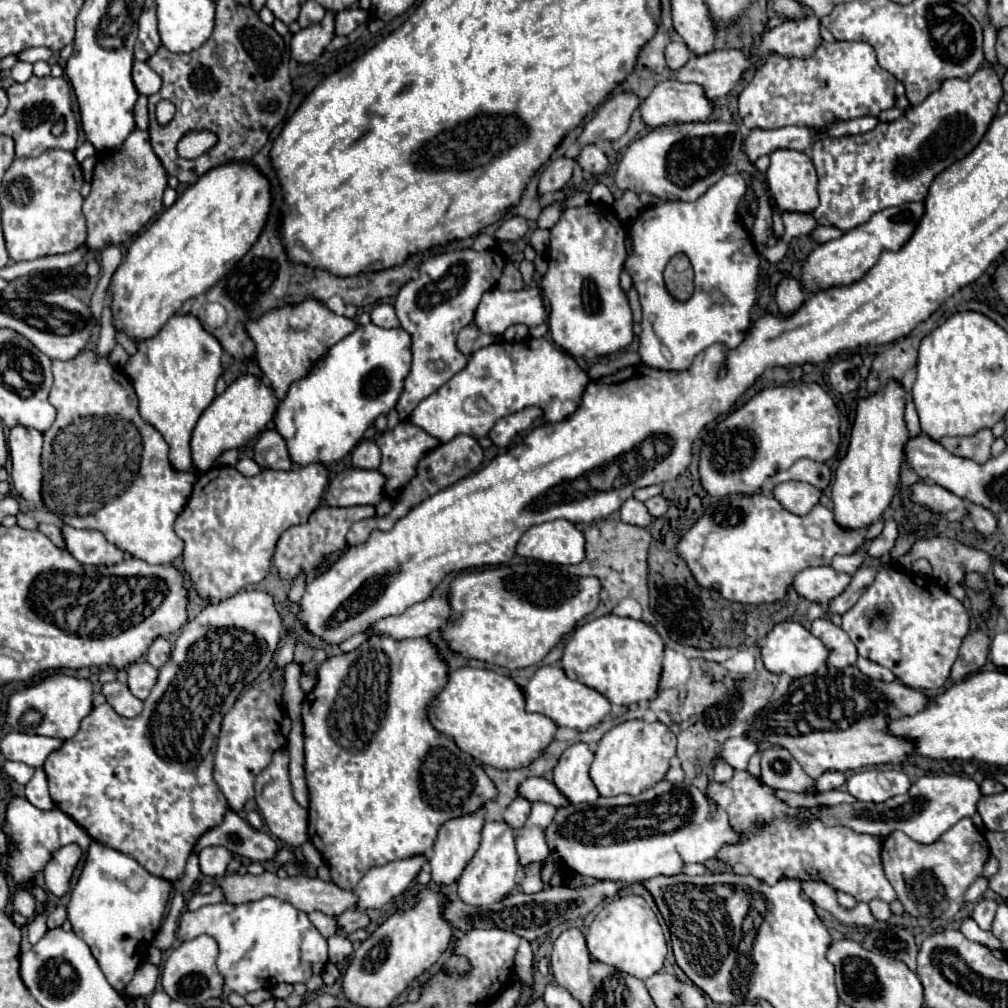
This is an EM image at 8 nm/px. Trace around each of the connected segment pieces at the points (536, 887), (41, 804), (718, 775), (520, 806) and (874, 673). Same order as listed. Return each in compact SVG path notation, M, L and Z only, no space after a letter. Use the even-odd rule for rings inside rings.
M546 860L528 864L528 866L522 868L522 880L520 880L522 892L534 894L534 892L542 890L542 870L544 870L544 866L546 866Z
M36 768L36 774L32 780L26 784L26 798L40 810L50 810L54 808L54 802L48 794L48 784L46 784L46 774L42 768Z
M718 762L716 764L716 770L714 770L714 780L716 782L726 782L728 778L732 778L732 774L734 774L734 768L730 764Z
M516 798L516 800L504 810L502 820L504 820L508 826L512 826L512 828L520 828L520 826L524 826L528 814L530 814L530 802L524 800L524 798Z
M858 658L856 666L862 670L862 674L868 674L870 678L876 678L876 680L882 680L882 682L894 682L896 680L896 676L892 674L892 670L880 666L880 664L868 662L866 658Z

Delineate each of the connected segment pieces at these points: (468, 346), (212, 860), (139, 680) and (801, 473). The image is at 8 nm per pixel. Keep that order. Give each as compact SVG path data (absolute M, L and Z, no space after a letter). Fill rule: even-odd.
M466 326L466 328L462 328L462 330L460 330L458 340L456 340L456 346L458 346L458 350L460 350L462 354L470 356L470 354L472 354L472 352L476 352L478 348L484 348L484 346L486 346L486 338L484 338L484 342L482 342L480 332L476 334L476 328ZM474 338L478 338L478 340L474 342Z
M224 846L204 848L198 856L200 856L200 870L206 876L224 876L226 866L232 858L232 854L228 854L228 850L224 850Z
M134 662L134 664L130 664L126 668L126 672L128 672L128 682L126 684L128 684L130 692L136 698L144 700L150 694L152 686L156 684L158 670L152 664L148 664L148 662Z
M802 458L798 462L792 464L792 468L788 470L780 470L772 476L774 486L788 482L788 480L800 480L806 484L816 486L818 490L824 490L830 484L830 468L822 462L814 462L810 458Z

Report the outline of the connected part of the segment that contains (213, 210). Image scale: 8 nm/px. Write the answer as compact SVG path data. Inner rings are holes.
M248 160L226 162L200 176L196 184L188 186L186 192L170 208L166 208L158 216L158 220L152 222L150 228L146 228L146 232L142 232L134 240L134 244L128 248L124 264L114 272L110 286L114 326L124 328L124 332L134 342L156 336L166 320L176 314L188 298L200 296L210 290L236 262L240 262L240 258L244 258L244 254L254 246L256 238L266 226L270 204L272 184Z

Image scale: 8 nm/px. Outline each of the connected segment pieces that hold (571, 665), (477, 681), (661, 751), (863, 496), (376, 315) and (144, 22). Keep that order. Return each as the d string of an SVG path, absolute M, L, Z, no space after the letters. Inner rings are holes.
M608 614L578 626L570 634L570 640L566 642L564 654L560 658L560 666L570 680L578 680L598 690L612 704L630 706L656 698L662 656L664 642L652 626L642 620Z
M456 668L448 674L448 682L444 690L436 696L434 706L430 708L430 724L444 736L452 738L456 746L470 754L474 760L480 760L482 764L500 768L500 770L510 770L510 768L520 768L532 762L548 742L552 742L556 724L550 718L544 718L542 714L526 714L524 710L524 694L522 688L508 676L496 674L486 668Z
M628 720L614 726L598 742L594 762L590 768L590 778L600 796L618 796L630 794L636 796L654 784L658 784L668 772L670 758L676 754L676 736L662 722L644 722Z
M888 382L882 394L866 396L858 402L850 446L840 460L832 482L832 512L840 528L868 528L882 518L900 480L904 442L908 438L910 434L904 422L904 388L900 384Z
M390 304L374 306L370 316L372 316L372 322L380 328L398 328L400 326L400 322L396 318L396 312L394 312L394 306L390 306Z
M144 6L138 20L138 50L134 50L134 58L146 62L162 44L160 34L156 30L156 6Z

